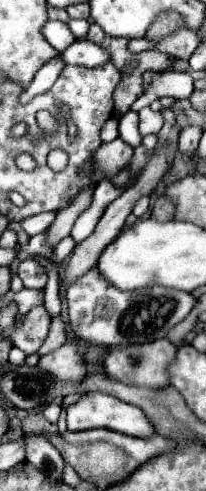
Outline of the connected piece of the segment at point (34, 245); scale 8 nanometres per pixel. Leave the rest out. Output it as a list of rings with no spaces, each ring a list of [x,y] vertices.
[[[43,231],[43,233],[39,233],[39,235],[35,235],[35,237],[29,239],[29,245],[19,251],[19,261],[29,259],[33,255],[41,255],[53,259],[53,247],[49,248],[45,245],[46,233],[47,231]]]

